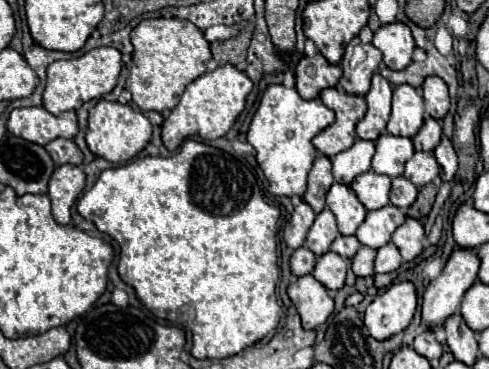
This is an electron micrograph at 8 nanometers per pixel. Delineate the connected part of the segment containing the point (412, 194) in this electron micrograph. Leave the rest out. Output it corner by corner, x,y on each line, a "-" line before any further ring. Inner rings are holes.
398,176
392,180
392,192
390,192
390,202
398,208
408,208
418,196
418,188
404,176

